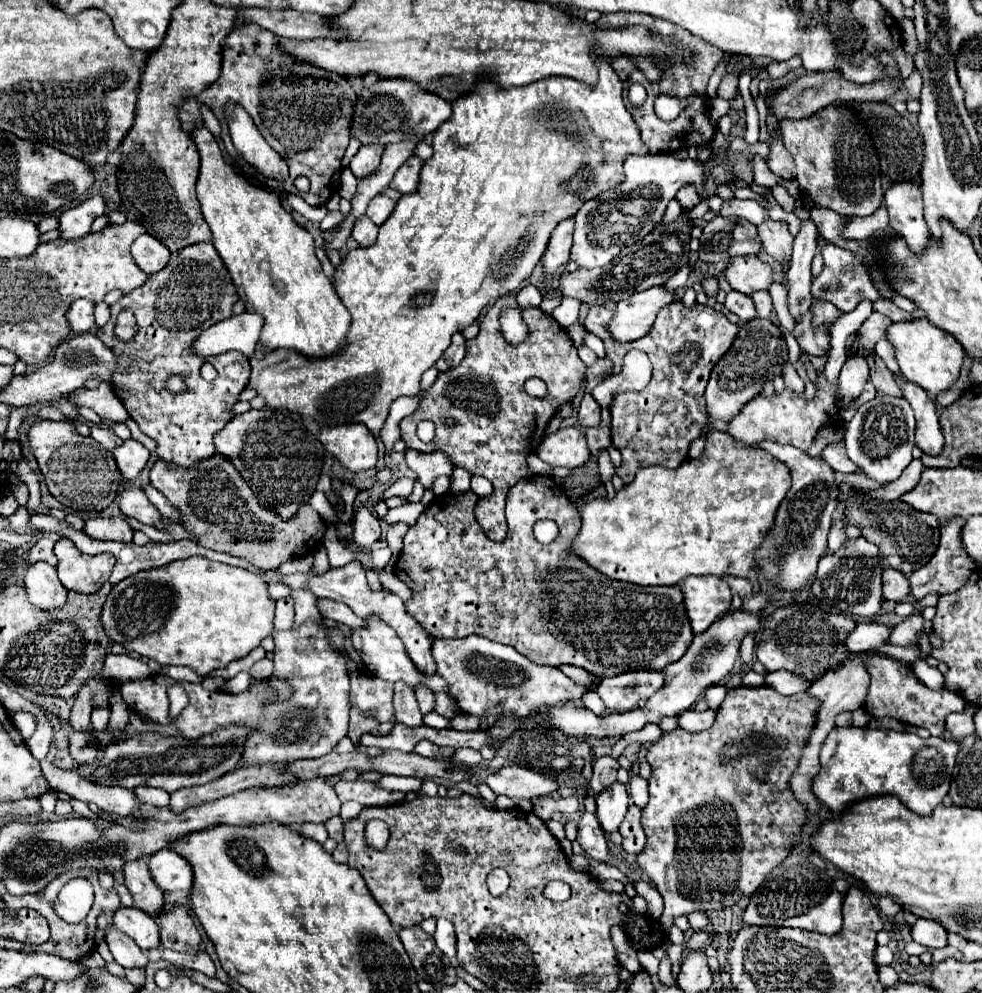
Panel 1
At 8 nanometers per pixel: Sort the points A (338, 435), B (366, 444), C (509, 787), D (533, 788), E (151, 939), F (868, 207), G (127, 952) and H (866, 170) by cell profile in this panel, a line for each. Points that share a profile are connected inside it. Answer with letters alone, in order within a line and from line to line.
A B
C D
E
F H
G

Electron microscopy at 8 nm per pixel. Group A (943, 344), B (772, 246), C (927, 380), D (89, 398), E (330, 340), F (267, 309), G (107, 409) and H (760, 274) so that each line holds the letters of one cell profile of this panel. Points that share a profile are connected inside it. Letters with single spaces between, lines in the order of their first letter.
A C
B
D G
E F
H

